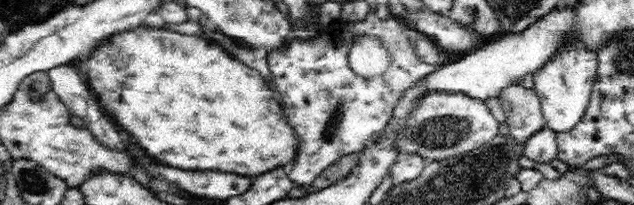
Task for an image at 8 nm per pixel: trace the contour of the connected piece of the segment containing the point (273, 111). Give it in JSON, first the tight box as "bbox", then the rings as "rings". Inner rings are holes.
{"bbox":[88,25,300,175],"rings":[[[140,25],[136,29],[128,29],[120,35],[108,37],[108,41],[102,41],[96,45],[96,63],[98,63],[98,77],[94,75],[88,83],[89,89],[92,93],[96,93],[95,97],[100,99],[102,109],[124,129],[132,135],[132,139],[144,149],[148,151],[148,155],[152,155],[158,161],[162,161],[164,165],[176,167],[176,169],[188,169],[188,171],[222,171],[222,173],[236,173],[236,175],[262,175],[268,173],[272,169],[285,166],[292,167],[295,161],[296,151],[299,149],[300,139],[295,137],[294,130],[290,127],[288,117],[284,112],[284,107],[280,105],[278,94],[270,87],[270,84],[262,76],[259,71],[250,68],[248,65],[240,62],[238,59],[232,59],[230,53],[222,48],[222,45],[210,45],[206,43],[204,38],[194,35],[180,35],[167,28],[149,29],[145,25]]]}

